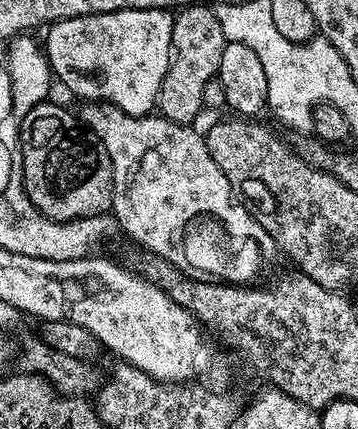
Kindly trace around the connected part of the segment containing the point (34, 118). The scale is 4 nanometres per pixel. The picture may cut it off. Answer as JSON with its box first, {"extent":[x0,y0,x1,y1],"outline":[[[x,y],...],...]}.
{"extent":[21,102,114,220],"outline":[[[43,102],[37,104],[28,114],[21,117],[22,124],[22,187],[26,190],[26,197],[40,209],[43,216],[49,220],[82,220],[86,216],[109,213],[114,198],[114,171],[112,162],[108,158],[108,150],[96,138],[77,115],[74,116],[66,108],[58,104]]]}

